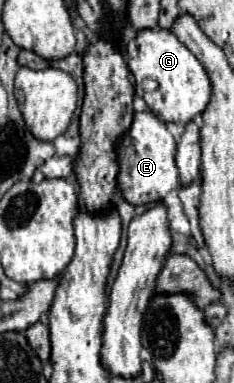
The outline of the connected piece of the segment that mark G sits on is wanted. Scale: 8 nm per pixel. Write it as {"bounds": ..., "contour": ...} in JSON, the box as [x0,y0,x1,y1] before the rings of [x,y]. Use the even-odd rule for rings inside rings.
{"bounds":[125,27,211,125],"contour":[[[161,27],[137,31],[137,35],[125,43],[125,61],[135,77],[137,95],[143,97],[147,107],[165,123],[173,121],[185,125],[207,107],[211,97],[209,77],[197,57],[175,37],[173,31]],[[143,79],[155,79],[159,83],[159,93],[143,93]]]}

